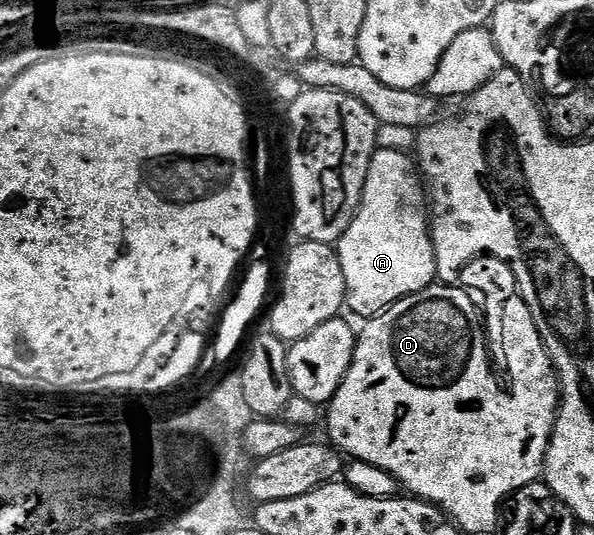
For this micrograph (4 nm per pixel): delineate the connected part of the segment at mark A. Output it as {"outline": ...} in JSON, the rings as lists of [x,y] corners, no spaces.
{"outline":[[[376,148],[369,163],[369,175],[365,179],[359,210],[355,212],[355,217],[337,242],[341,271],[347,284],[345,305],[357,316],[363,317],[362,319],[378,317],[393,303],[414,293],[425,291],[437,281],[435,275],[437,259],[431,242],[429,224],[429,197],[425,192],[425,181],[416,162],[412,158],[410,161],[407,157],[410,156],[401,149]]]}

